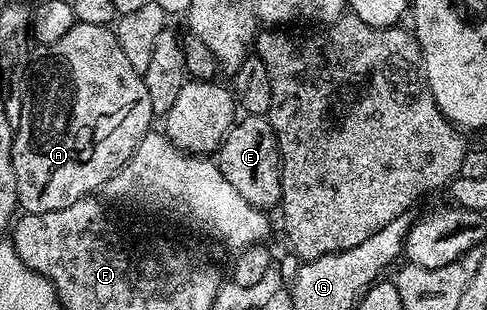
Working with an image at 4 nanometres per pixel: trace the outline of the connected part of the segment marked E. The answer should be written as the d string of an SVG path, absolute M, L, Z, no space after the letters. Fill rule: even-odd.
M244 115L236 119L231 129L227 131L227 137L219 145L217 163L225 182L231 183L255 208L271 210L281 201L281 170L279 169L279 147L277 138L273 134L273 126L267 120L266 115Z

